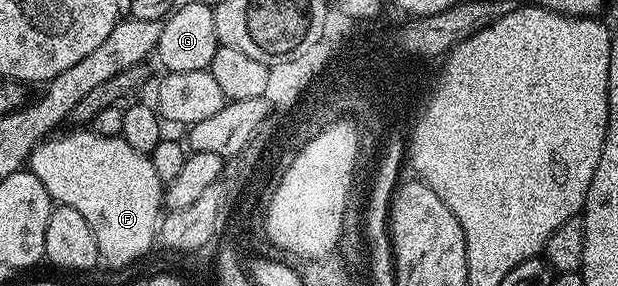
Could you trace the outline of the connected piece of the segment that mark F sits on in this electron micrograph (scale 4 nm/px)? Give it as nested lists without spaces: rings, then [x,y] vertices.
[[[89,130],[66,132],[63,136],[51,134],[41,140],[32,151],[28,161],[28,171],[36,174],[44,182],[51,201],[55,205],[72,206],[72,210],[82,215],[84,222],[92,226],[96,234],[96,246],[99,257],[114,268],[122,268],[133,260],[138,260],[153,244],[156,244],[156,233],[160,228],[160,217],[164,212],[164,185],[156,178],[149,155],[137,152],[121,136],[105,136]]]

